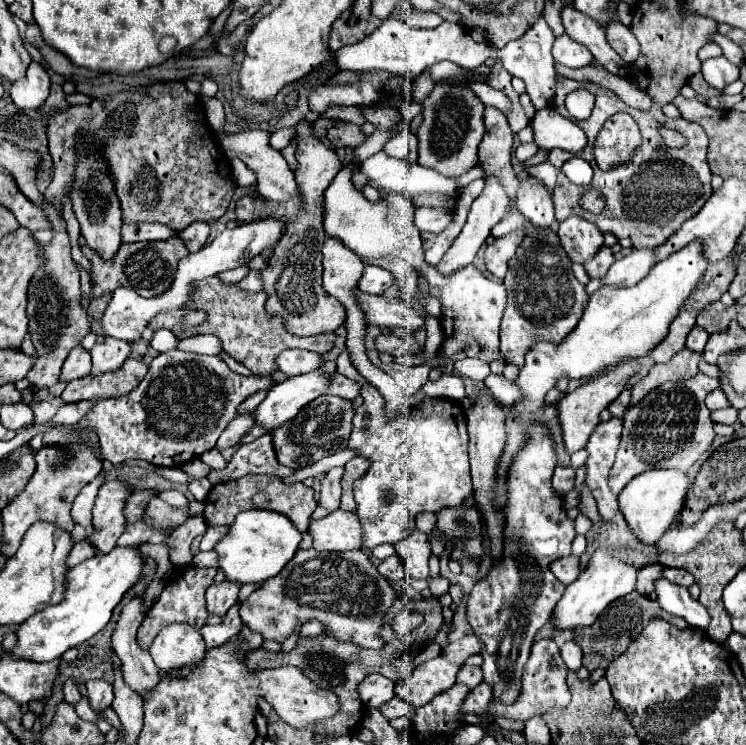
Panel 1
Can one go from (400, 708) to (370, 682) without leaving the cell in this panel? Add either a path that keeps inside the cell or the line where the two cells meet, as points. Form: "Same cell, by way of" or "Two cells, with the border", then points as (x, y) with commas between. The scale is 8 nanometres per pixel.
Two cells, with the border (378, 708), (381, 707), (381, 705), (387, 703), (387, 701), (391, 701), (391, 699), (393, 699), (393, 697), (395, 697), (396, 694)

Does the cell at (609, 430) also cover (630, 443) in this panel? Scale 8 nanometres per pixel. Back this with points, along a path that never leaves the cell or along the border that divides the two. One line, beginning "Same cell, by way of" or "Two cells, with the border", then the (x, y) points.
Two cells, with the border (618, 494), (609, 485), (609, 475), (615, 464), (616, 454), (621, 442), (624, 425), (622, 418)

